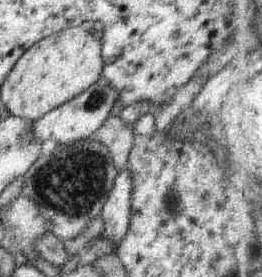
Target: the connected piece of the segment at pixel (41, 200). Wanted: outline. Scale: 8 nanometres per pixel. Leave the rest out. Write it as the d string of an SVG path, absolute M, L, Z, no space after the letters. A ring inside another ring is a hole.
M92 139L80 140L41 154L23 176L21 195L37 205L43 219L49 221L49 232L64 242L84 233L88 223L100 217L117 174L105 145Z

